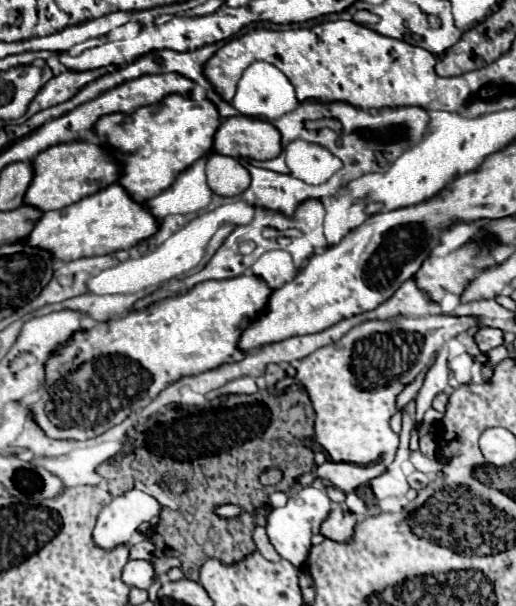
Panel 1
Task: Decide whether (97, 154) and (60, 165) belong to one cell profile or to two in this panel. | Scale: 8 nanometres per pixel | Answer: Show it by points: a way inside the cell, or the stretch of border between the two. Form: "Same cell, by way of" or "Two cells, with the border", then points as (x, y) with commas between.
Same cell, by way of (71, 172)

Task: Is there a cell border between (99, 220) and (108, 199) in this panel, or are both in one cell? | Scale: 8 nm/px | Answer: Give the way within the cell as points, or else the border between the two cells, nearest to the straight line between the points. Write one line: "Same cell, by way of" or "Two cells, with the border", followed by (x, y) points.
Same cell, by way of (104, 208)

